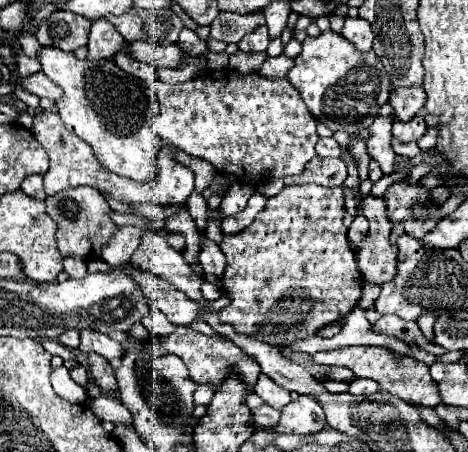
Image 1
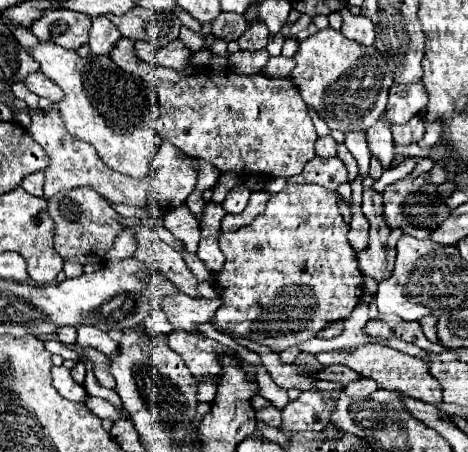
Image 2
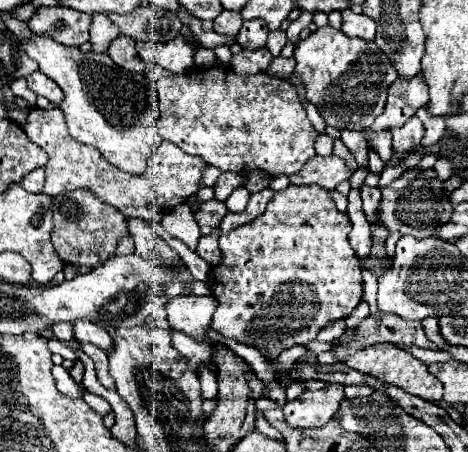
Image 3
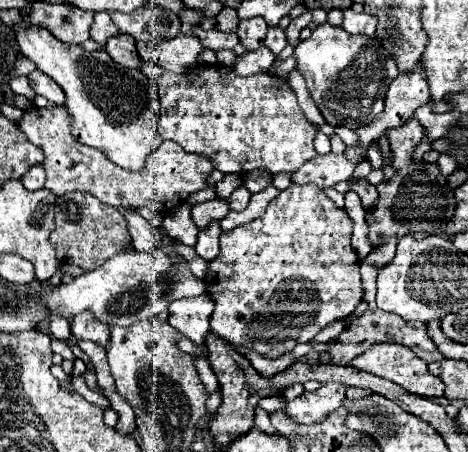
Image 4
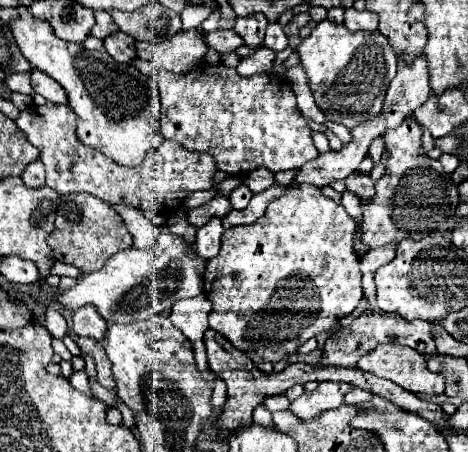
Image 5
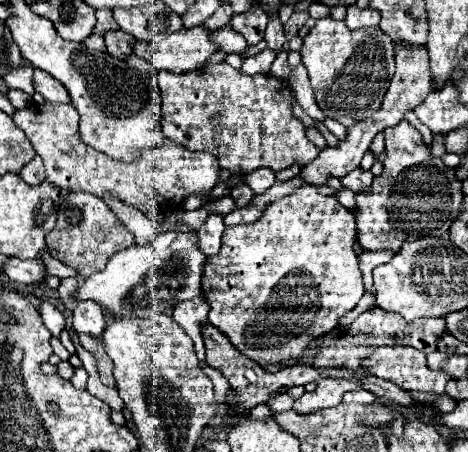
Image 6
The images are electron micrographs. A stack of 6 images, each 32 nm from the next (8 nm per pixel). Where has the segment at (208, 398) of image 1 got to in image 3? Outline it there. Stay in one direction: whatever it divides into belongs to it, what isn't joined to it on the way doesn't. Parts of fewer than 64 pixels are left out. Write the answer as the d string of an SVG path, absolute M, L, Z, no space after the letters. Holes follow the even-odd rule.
M200 372L200 384L202 384L202 398L214 398L218 392L218 382L212 372Z

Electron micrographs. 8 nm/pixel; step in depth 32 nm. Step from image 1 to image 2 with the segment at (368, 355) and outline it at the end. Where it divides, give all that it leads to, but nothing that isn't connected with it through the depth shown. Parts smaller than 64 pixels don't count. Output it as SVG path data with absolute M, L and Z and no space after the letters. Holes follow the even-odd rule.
M366 344L366 346L358 346L358 348L350 348L350 350L320 352L320 354L316 354L316 360L322 366L344 364L344 366L356 370L358 374L376 380L378 386L384 388L384 390L396 390L396 392L402 392L406 396L424 400L428 404L438 404L442 400L442 388L440 388L438 380L428 372L428 364L414 358L414 356L404 354L400 350L394 350L386 344Z

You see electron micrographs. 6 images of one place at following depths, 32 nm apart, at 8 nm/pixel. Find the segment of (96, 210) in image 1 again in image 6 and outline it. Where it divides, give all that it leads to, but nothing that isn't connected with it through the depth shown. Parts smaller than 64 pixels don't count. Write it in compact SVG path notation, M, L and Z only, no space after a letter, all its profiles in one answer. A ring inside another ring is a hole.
M72 192L62 202L56 228L46 236L46 244L48 252L62 264L74 268L80 276L92 276L92 272L100 272L116 252L134 246L136 242L134 236L116 218L116 214L98 196L88 192Z

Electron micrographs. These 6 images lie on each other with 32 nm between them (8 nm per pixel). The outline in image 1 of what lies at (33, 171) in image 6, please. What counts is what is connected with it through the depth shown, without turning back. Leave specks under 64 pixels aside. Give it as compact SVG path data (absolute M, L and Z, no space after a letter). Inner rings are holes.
M32 174L32 176L28 176L28 178L24 178L24 182L22 182L22 190L24 190L28 196L32 196L32 198L44 200L46 194L44 194L44 188L42 188L42 180L44 180L42 174Z

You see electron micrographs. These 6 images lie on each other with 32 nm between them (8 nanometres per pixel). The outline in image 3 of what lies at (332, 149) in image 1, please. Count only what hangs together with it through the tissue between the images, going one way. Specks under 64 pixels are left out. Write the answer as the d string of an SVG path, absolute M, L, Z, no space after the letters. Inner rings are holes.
M318 134L318 138L316 138L316 152L320 156L332 154L332 138L328 134Z

